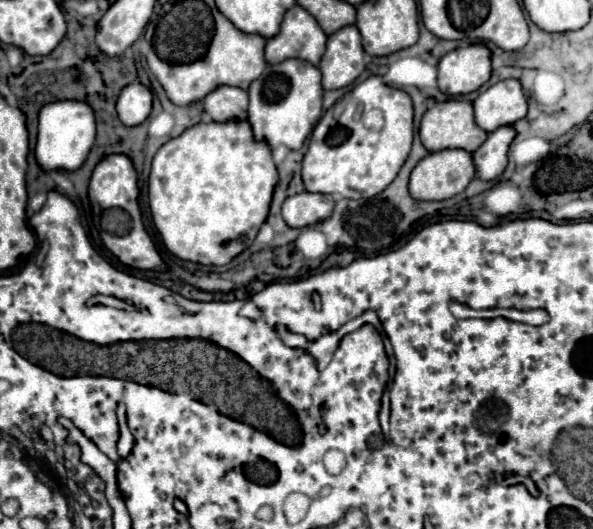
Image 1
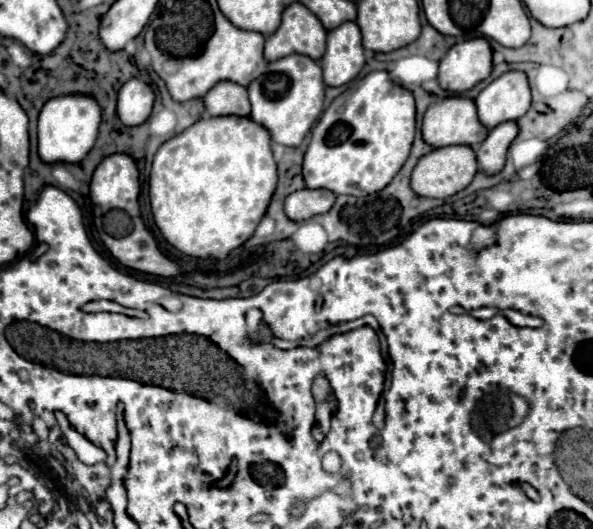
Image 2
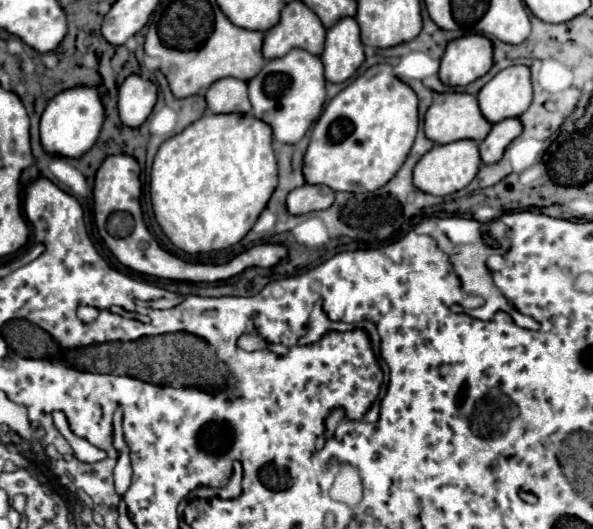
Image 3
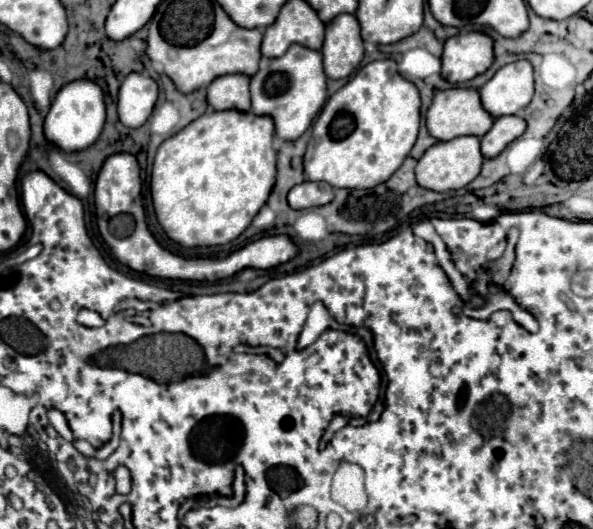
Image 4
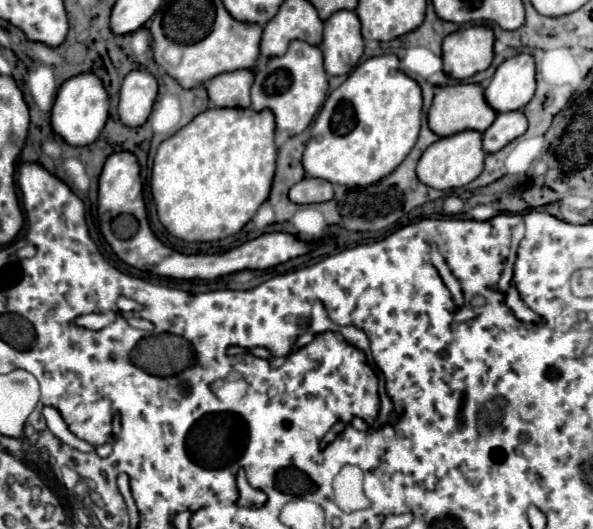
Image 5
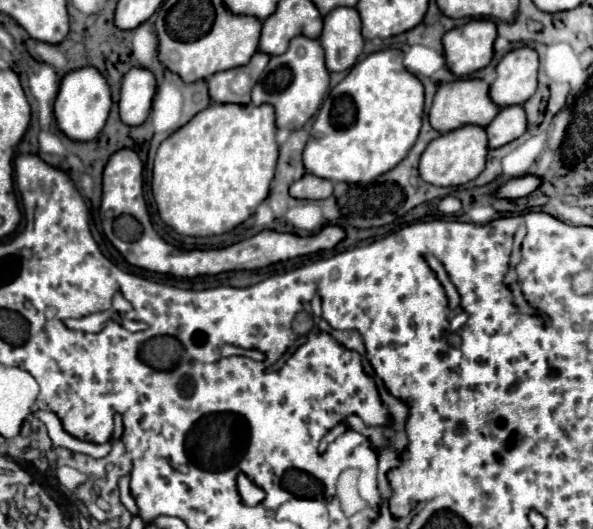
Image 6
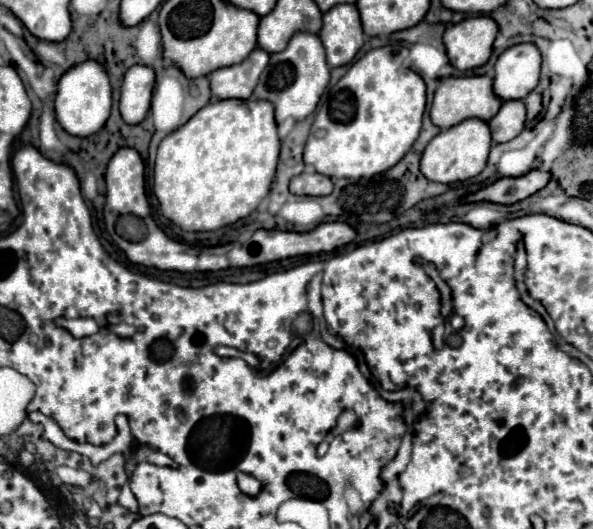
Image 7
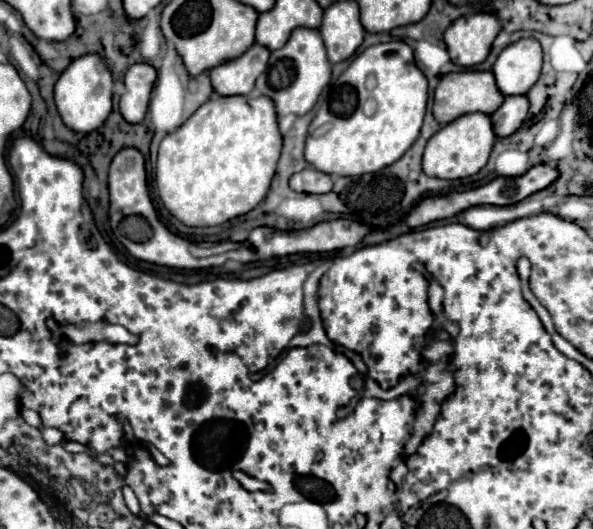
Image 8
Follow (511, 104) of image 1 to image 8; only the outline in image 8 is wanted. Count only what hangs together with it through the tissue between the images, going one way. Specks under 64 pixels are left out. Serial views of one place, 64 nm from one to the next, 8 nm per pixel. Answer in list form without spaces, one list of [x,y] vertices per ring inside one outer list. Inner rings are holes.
[[[520,38],[518,42],[506,46],[492,72],[496,84],[504,96],[526,94],[538,80],[542,70],[542,46],[536,38]]]

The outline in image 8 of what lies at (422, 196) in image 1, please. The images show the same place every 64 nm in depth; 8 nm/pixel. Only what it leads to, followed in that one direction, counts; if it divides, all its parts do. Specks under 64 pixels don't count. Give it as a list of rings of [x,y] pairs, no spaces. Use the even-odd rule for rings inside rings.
[[[482,112],[464,114],[464,116],[448,122],[448,124],[444,124],[428,140],[426,150],[424,150],[424,158],[422,158],[422,168],[428,176],[444,178],[444,180],[456,180],[456,178],[472,176],[486,166],[494,142],[496,142],[496,134],[492,130],[492,120],[488,114],[482,114]]]

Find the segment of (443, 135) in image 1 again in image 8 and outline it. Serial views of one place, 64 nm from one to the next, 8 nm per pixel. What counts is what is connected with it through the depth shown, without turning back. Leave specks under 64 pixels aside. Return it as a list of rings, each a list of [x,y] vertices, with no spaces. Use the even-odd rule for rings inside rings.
[[[462,70],[462,72],[450,72],[440,78],[440,84],[434,92],[434,116],[440,122],[452,122],[462,114],[468,112],[484,112],[492,114],[500,104],[504,102],[504,94],[498,90],[494,74],[490,70]]]

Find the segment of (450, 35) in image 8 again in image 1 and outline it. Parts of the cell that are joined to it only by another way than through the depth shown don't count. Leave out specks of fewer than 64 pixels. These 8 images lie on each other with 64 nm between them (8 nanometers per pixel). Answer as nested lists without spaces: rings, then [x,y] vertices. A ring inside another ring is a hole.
[[[476,42],[448,52],[438,64],[438,88],[458,96],[478,90],[490,78],[490,50]]]

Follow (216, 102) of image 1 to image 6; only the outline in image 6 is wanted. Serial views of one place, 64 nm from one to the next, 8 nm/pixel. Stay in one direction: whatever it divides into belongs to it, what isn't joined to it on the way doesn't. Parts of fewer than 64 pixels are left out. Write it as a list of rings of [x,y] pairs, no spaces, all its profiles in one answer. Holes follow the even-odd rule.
[[[256,52],[248,64],[212,74],[206,80],[210,88],[210,98],[220,104],[226,104],[226,102],[248,104],[252,86],[258,82],[260,72],[266,68],[268,60],[270,60],[268,54]]]

